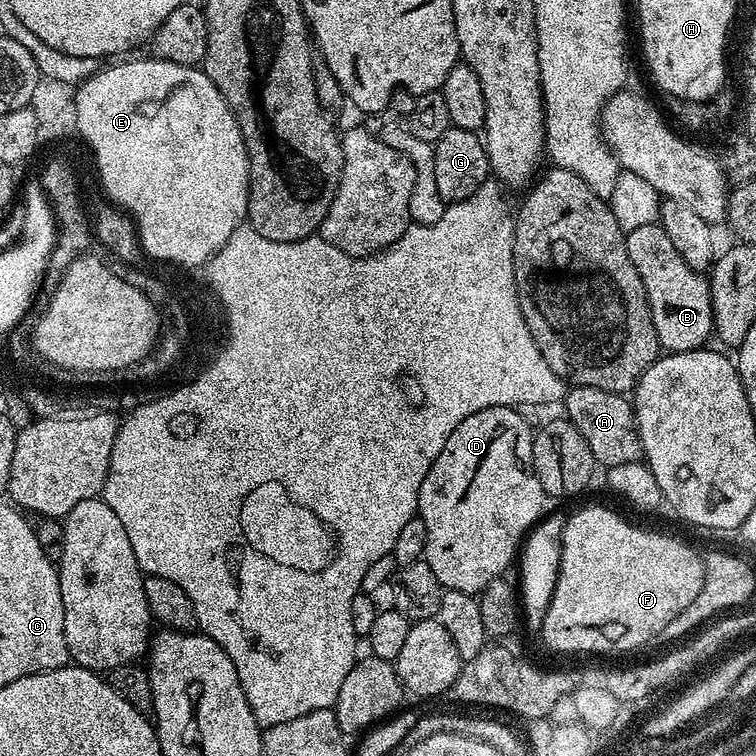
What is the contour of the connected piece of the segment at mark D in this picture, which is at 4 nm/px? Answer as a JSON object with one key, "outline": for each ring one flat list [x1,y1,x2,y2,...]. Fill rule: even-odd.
{"outline":[[515,407,511,408,487,408,462,422,454,434,446,440,446,446,442,446,442,454,434,458,434,466,430,466,430,474,422,478,422,490,418,490,418,519,426,526,426,546,422,560,430,566,434,572,434,577,438,580,444,590,462,590,473,594,479,593,482,586,495,579,503,577,507,568,513,567,518,553,521,551,521,545,525,537,531,532,533,525,545,515,544,503,546,497,544,487,540,479,536,477,536,471,532,465,532,438,533,429,528,429,528,424,519,416]]}

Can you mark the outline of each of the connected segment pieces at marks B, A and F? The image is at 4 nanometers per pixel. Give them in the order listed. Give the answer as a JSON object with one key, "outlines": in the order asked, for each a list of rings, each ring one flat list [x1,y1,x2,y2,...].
{"outlines":[[[659,223,641,226,627,233,626,250,630,254,630,262,634,262,634,270,638,270,638,278,642,278,642,286,646,290,646,298,650,306,650,318,654,322,654,330,658,334,658,342,665,353,689,352,695,348,705,347,714,332,712,322,712,285,703,271,696,271,686,264,682,256,674,250,674,245,667,237]],[[575,386,567,389,562,401,566,419,586,438,586,446,594,454,596,463,605,469,622,466,622,462,640,460,640,435,636,429,636,409,627,395,598,390,594,386]],[[584,508,581,512,569,515,565,522,564,544,561,547,561,568,554,588,553,600,546,610,546,618,542,631,542,638,556,652,628,652,631,648,640,648,647,640,656,640,674,618,678,618,698,598,698,590,702,590,704,581,704,561,701,553,695,552,688,544,675,540,672,536,659,536,656,532,647,532,644,528,635,528,627,524,616,512,608,508]]]}

